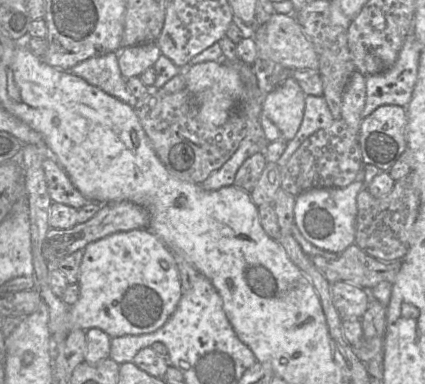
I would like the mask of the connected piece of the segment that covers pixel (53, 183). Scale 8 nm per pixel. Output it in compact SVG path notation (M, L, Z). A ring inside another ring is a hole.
M51 155L43 161L48 193L53 202L66 204L75 209L80 209L90 201L71 182L65 170Z

